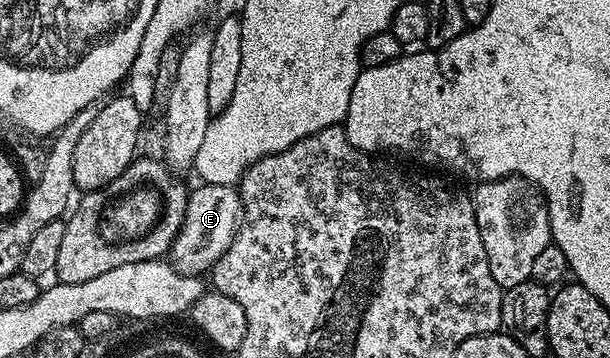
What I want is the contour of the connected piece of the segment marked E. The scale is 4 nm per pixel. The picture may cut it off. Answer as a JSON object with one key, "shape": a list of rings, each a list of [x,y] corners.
{"shape":[[[197,184],[189,190],[187,200],[187,212],[173,241],[173,247],[169,249],[168,257],[171,264],[180,274],[201,276],[212,271],[216,262],[227,252],[231,240],[237,234],[237,228],[241,225],[241,196],[232,186],[223,184]]]}

